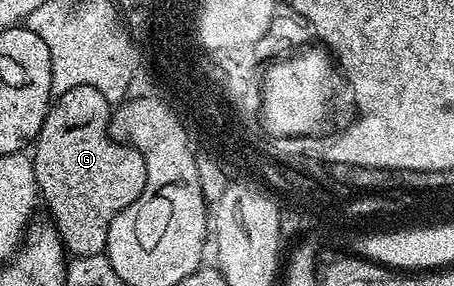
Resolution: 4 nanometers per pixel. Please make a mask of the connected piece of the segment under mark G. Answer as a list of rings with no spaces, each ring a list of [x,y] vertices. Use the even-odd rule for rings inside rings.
[[[93,86],[71,88],[69,92],[57,96],[50,105],[49,115],[43,120],[35,139],[37,147],[31,150],[37,189],[54,214],[52,217],[62,241],[74,255],[102,253],[111,220],[115,220],[123,208],[135,204],[147,184],[144,154],[132,144],[126,150],[113,148],[115,144],[111,144],[111,139],[114,135],[111,130],[103,130],[103,124],[111,124],[111,103],[107,96]]]

